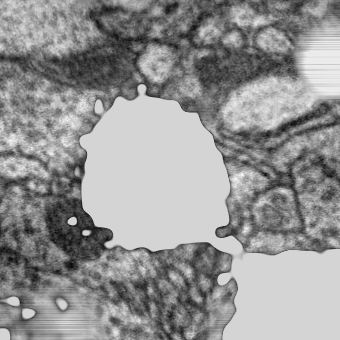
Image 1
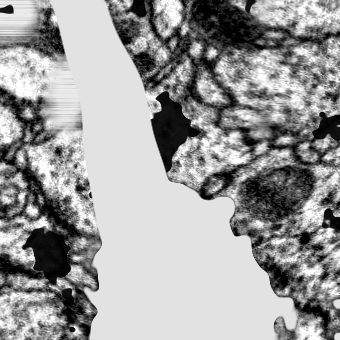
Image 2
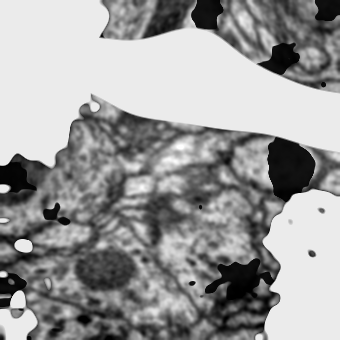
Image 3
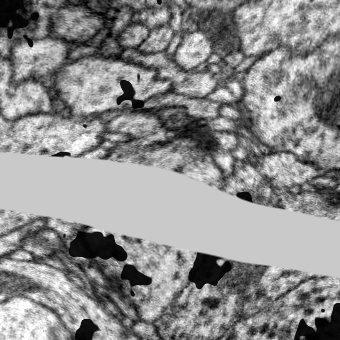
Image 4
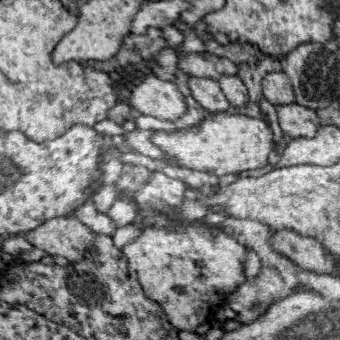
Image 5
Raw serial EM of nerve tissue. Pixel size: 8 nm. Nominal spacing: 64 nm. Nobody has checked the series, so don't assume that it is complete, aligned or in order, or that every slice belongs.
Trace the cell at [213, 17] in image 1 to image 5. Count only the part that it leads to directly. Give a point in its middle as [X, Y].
[207, 93]

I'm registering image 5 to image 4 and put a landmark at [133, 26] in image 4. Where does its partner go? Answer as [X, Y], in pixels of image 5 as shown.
[238, 79]

